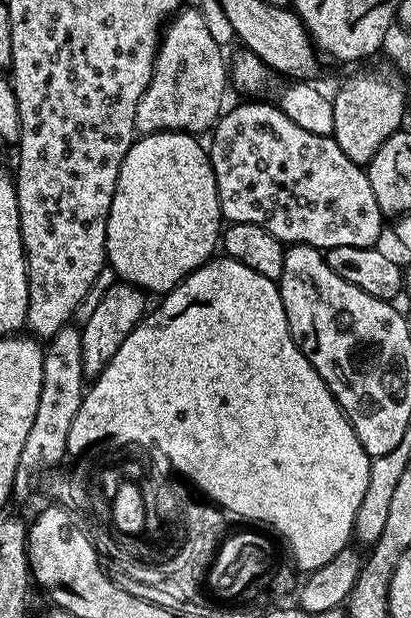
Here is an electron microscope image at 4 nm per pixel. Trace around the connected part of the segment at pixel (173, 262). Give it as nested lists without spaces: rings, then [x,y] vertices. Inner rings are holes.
[[[151,132],[142,134],[135,139],[134,145],[124,154],[124,162],[120,166],[120,174],[116,178],[116,190],[112,198],[110,213],[106,219],[106,258],[108,264],[114,268],[119,281],[141,288],[147,294],[165,294],[171,292],[185,276],[191,276],[197,268],[202,267],[207,260],[215,255],[220,244],[220,237],[224,231],[224,217],[220,210],[220,198],[216,190],[216,178],[210,165],[207,149],[197,135],[188,132]]]

